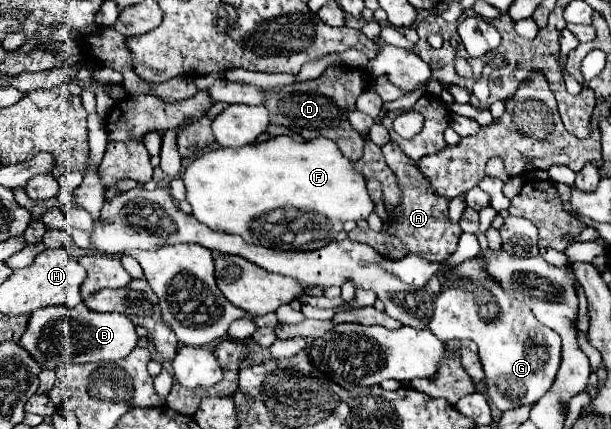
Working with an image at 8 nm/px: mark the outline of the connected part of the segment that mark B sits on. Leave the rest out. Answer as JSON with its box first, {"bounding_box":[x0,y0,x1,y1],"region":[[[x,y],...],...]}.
{"bounding_box":[19,302,137,368],"region":[[[83,302],[75,308],[47,306],[35,310],[29,318],[27,330],[19,340],[19,346],[27,350],[43,368],[55,368],[61,362],[99,362],[125,358],[137,344],[133,322],[123,314],[99,314],[89,310]]]}

